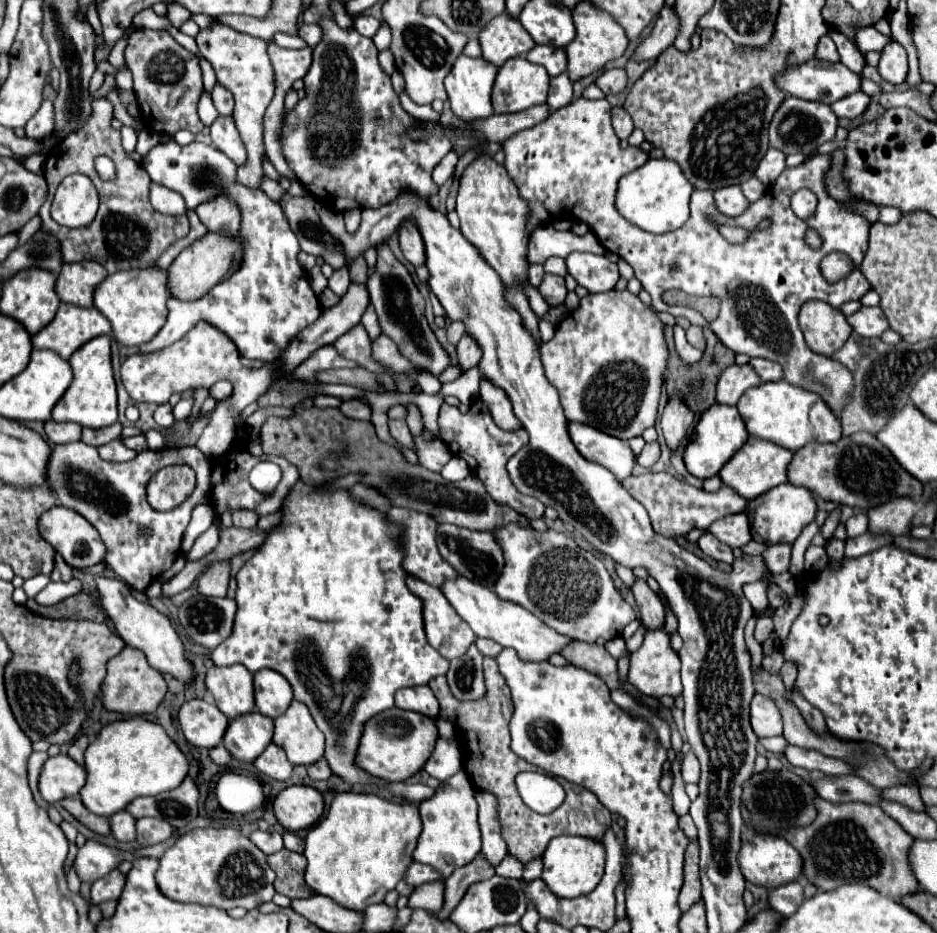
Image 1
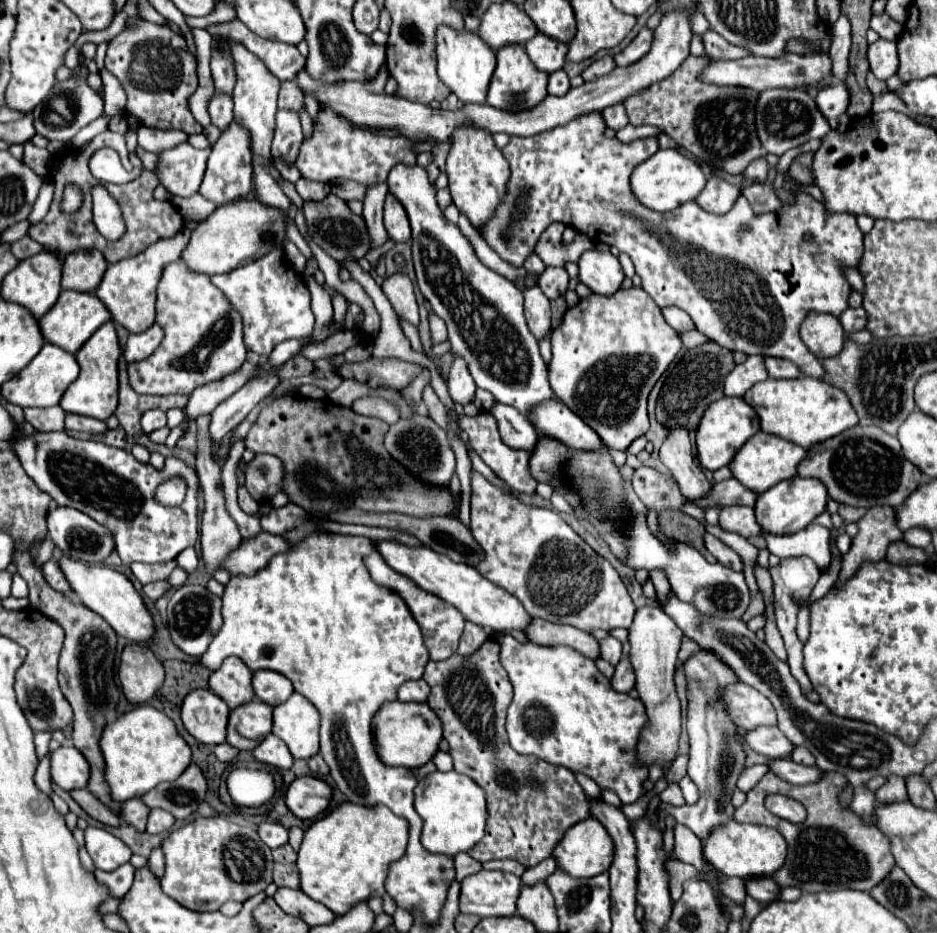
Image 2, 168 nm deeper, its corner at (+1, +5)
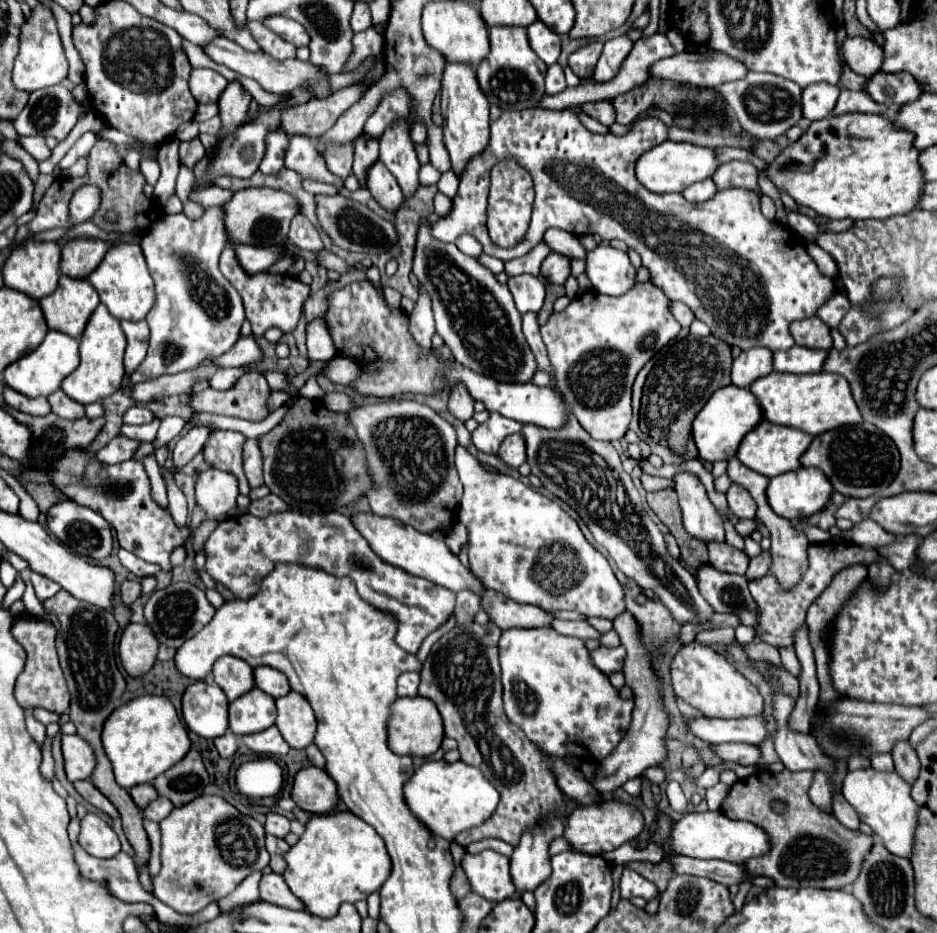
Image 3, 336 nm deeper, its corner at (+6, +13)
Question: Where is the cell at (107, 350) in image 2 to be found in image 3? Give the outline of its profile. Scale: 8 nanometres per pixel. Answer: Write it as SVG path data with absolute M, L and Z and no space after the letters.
M100 304L92 312L80 340L80 358L82 358L80 366L68 378L64 378L62 390L80 404L92 404L96 400L114 394L124 378L124 364L122 364L124 350L126 350L126 336L120 328L120 320L114 318L104 304Z

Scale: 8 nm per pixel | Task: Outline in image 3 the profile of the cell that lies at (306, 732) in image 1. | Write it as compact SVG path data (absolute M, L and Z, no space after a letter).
M292 690L290 694L276 698L276 708L278 708L276 726L282 738L296 750L310 746L316 734L316 716L308 700Z

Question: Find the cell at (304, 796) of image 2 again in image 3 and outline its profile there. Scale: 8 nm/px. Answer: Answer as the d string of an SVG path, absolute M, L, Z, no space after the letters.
M302 768L294 778L292 800L306 812L326 814L338 802L336 784L332 782L330 774L322 768Z

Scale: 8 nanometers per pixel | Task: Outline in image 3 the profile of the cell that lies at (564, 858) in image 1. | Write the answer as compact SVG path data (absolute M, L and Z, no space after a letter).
M610 798L610 800L602 800L600 804L588 804L582 808L574 808L566 820L564 836L574 846L576 852L604 854L604 852L616 850L624 842L634 840L642 832L642 828L644 828L644 816L636 806Z

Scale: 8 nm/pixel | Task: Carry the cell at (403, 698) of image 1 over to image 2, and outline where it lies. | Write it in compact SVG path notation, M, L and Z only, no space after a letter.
M411 680L399 688L399 700L403 702L427 702L431 690L425 680Z

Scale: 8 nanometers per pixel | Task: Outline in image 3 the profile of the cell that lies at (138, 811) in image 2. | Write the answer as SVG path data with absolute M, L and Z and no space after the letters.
M142 784L142 786L134 786L134 790L130 790L130 796L136 802L136 806L144 810L152 800L158 798L158 792L152 784Z

